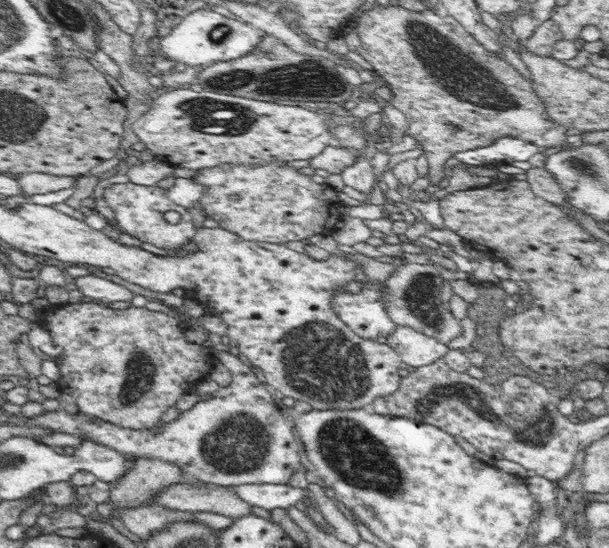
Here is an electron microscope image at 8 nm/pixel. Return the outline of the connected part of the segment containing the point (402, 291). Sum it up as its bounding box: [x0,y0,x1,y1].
[383,264,461,346]

